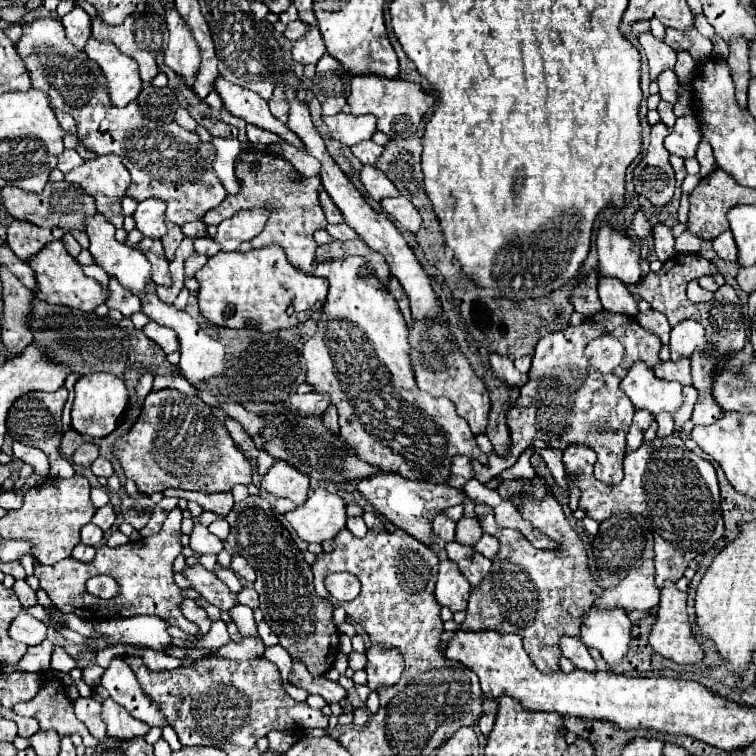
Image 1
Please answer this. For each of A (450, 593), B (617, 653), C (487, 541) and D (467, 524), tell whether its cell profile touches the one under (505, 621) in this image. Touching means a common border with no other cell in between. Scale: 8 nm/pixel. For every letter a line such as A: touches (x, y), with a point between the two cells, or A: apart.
A: touches (468, 599)
B: touches (582, 618)
C: touches (497, 540)
D: touches (481, 527)

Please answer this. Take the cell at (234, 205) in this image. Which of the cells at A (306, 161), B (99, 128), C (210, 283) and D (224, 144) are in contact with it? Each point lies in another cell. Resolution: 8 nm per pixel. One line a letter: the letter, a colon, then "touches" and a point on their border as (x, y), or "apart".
A: touches (296, 170)
B: touches (215, 207)
C: touches (285, 256)
D: touches (236, 177)

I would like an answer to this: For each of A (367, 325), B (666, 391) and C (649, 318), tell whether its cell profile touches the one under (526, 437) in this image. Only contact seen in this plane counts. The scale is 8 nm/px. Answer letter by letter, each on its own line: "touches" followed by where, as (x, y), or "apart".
A: touches (482, 462)
B: touches (626, 374)
C: touches (648, 330)

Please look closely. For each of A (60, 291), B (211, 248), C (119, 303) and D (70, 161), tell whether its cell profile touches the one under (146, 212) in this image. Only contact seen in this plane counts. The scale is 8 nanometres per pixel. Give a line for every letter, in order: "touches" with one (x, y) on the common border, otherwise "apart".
A: apart
B: apart
C: apart
D: apart

